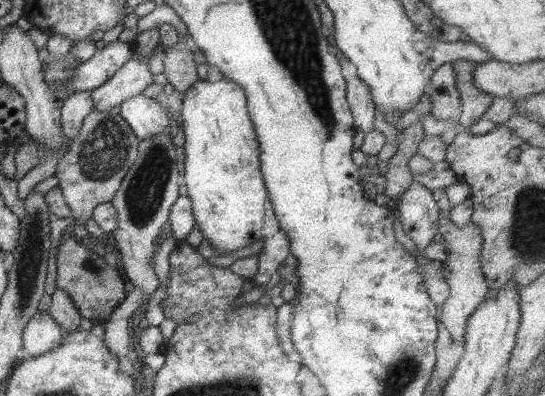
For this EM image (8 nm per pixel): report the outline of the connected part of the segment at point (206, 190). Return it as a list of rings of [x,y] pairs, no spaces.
[[[228,78],[219,81],[199,79],[182,97],[182,125],[186,151],[185,180],[192,213],[204,239],[216,249],[216,255],[229,255],[261,239],[264,223],[264,203],[267,189],[261,172],[261,151],[255,127],[246,109],[246,95],[240,85]]]

